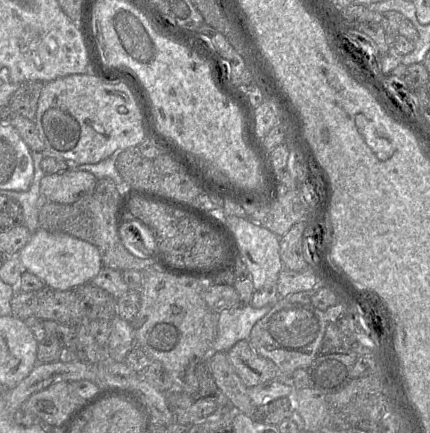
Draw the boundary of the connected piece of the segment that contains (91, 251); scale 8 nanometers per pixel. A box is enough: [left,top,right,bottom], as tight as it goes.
[18,228,102,291]

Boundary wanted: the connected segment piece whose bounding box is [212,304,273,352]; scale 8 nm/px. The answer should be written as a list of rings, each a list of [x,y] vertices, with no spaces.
[[[239,304],[217,314],[217,333],[212,351],[227,352],[238,341],[248,340],[254,324],[264,317],[272,306],[254,308],[250,304]]]

